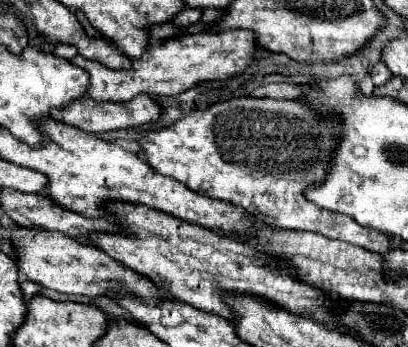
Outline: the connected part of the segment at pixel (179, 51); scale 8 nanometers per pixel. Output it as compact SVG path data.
M219 31L219 33L197 33L171 37L163 43L149 45L139 59L131 59L131 69L109 69L99 61L75 55L73 65L89 73L87 95L95 101L129 101L141 93L151 97L179 95L203 81L225 81L243 73L251 63L251 51L255 49L255 37L251 31Z

